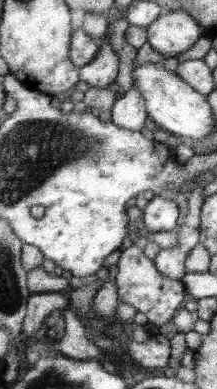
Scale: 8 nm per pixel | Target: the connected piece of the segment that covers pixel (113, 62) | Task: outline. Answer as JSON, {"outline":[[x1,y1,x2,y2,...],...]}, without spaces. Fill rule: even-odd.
{"outline":[[102,40,100,46,102,46,102,52,98,54,98,58,92,64,88,64,86,68,82,68,82,82,86,82,90,88,108,90,108,86,112,82,118,82,118,78,120,78,122,60,120,60,118,52,114,52,110,42]]}

